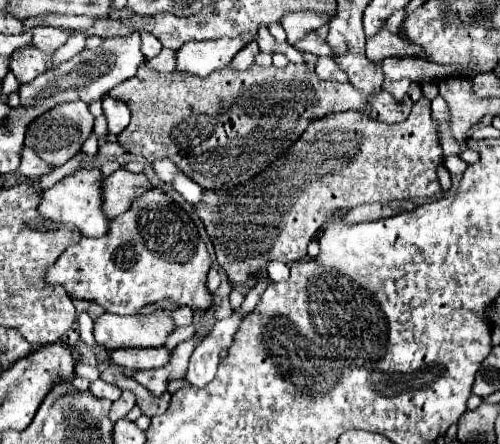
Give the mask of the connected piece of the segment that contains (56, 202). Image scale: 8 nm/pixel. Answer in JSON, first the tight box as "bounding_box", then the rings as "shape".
{"bounding_box":[28,168,108,238],"shape":[[[98,168],[94,170],[78,170],[76,174],[64,178],[62,182],[54,184],[50,190],[44,192],[42,202],[38,206],[38,216],[42,222],[28,222],[28,228],[32,230],[44,230],[44,222],[58,224],[58,226],[74,226],[82,236],[98,238],[104,236],[108,230],[108,218],[102,214],[102,194],[100,190],[100,180],[102,172]]]}

